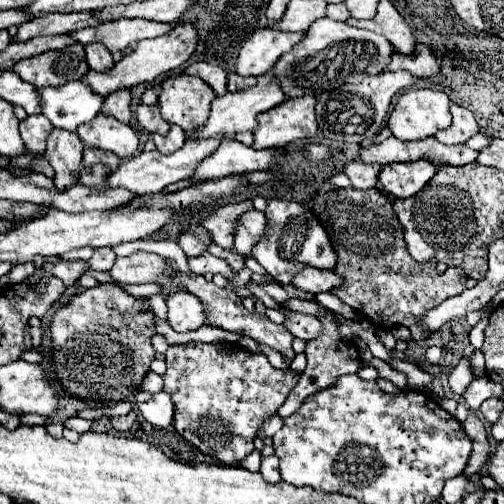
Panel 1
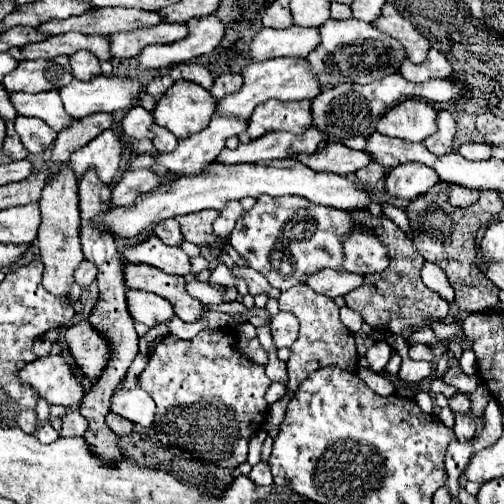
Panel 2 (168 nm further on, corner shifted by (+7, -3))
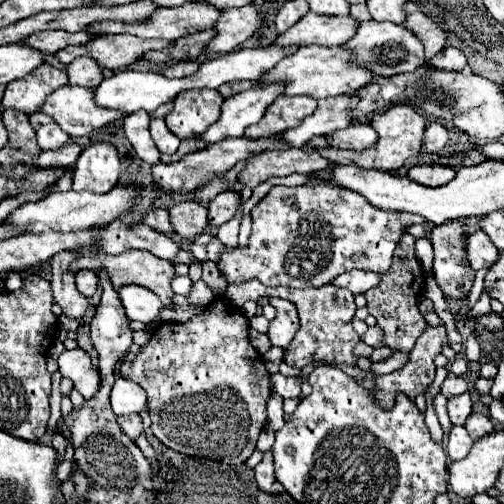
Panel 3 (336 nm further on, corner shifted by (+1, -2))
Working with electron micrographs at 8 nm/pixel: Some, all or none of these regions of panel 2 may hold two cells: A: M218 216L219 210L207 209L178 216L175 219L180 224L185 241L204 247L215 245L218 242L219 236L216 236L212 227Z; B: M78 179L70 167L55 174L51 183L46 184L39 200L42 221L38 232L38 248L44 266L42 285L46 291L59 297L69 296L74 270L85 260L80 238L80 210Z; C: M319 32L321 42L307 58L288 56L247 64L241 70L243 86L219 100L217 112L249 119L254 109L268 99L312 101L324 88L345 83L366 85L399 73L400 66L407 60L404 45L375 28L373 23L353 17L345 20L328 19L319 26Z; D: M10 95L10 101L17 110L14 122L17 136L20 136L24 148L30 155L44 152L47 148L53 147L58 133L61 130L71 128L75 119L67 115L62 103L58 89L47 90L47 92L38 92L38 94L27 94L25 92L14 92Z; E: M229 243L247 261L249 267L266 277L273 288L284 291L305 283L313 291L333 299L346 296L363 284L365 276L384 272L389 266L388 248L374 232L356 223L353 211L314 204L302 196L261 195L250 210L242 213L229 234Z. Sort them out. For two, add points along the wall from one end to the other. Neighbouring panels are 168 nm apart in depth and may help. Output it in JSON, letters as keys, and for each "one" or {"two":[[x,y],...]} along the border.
{"A":"one","B":"one","C":{"two":[[307,58],[310,70],[324,87]]},"D":{"two":[[17,115],[39,117],[57,133]]},"E":{"two":[[364,276],[359,273],[324,268],[312,273],[305,280],[305,283]]}}

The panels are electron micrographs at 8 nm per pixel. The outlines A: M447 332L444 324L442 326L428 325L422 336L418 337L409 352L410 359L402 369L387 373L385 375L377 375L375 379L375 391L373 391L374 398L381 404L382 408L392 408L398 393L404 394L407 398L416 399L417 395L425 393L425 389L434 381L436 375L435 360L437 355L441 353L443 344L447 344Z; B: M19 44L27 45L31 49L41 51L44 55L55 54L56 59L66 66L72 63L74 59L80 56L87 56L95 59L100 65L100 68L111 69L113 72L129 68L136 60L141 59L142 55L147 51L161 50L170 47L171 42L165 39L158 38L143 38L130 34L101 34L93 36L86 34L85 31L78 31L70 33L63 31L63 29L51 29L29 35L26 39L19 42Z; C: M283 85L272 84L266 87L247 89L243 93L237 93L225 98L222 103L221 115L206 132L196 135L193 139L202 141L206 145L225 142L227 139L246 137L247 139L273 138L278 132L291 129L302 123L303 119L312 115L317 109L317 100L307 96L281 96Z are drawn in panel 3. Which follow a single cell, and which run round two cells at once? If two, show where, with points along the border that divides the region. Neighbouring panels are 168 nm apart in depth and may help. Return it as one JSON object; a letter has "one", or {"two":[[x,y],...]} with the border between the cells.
{"A":"one","B":{"two":[[93,36],[82,44],[64,46],[54,53]]},"C":{"two":[[280,96],[265,109],[257,122],[243,132],[243,135]]}}

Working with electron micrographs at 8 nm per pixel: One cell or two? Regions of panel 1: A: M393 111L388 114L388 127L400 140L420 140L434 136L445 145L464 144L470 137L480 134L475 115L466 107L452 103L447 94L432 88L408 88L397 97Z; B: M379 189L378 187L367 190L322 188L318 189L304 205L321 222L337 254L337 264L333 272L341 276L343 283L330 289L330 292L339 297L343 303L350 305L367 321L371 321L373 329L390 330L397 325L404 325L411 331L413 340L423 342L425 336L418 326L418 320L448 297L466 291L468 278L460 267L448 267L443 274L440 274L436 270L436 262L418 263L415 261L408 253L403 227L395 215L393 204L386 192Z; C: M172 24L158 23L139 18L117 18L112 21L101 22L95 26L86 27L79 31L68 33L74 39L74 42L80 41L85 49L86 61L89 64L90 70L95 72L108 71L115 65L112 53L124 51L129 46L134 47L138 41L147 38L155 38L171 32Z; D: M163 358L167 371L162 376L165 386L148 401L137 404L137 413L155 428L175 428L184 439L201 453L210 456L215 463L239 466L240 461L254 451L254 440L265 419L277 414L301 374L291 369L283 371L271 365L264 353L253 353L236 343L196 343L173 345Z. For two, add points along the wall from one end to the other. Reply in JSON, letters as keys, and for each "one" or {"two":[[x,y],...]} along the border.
{"A":{"two":[[452,103],[449,106],[450,124],[433,135]]},"B":"one","C":{"two":[[83,45],[89,42],[100,42],[111,53]]},"D":{"two":[[164,389],[174,405],[173,426]]}}

